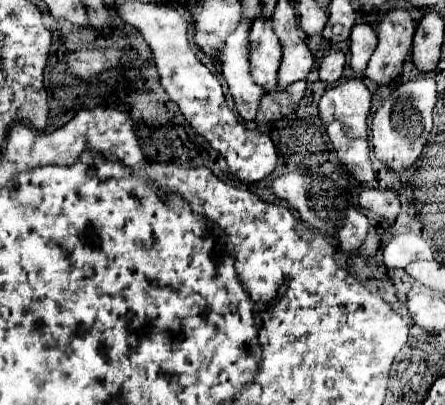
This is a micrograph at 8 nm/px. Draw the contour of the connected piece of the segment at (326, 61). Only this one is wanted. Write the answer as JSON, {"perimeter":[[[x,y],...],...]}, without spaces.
{"perimeter":[[[341,50],[331,52],[329,56],[325,56],[321,60],[319,80],[323,80],[323,82],[335,82],[335,80],[339,80],[341,74],[343,74],[343,66],[345,66],[345,54]]]}

